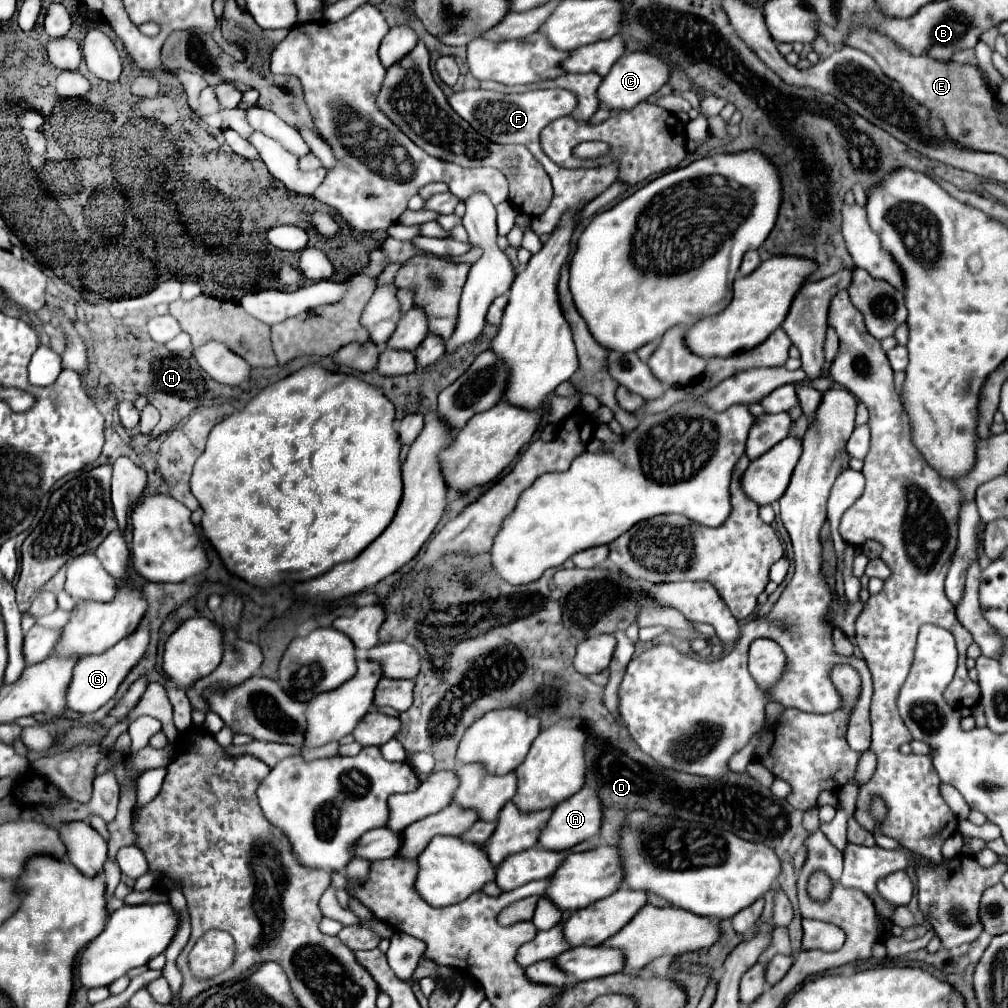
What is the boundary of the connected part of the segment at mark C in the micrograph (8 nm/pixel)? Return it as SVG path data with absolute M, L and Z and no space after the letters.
M636 51L636 53L622 55L616 61L616 65L610 69L610 73L602 79L602 83L600 83L596 93L598 93L598 101L600 101L602 109L608 109L612 113L620 113L620 111L630 111L638 103L646 101L666 81L668 81L668 67L658 57L652 57L648 53L638 53Z

